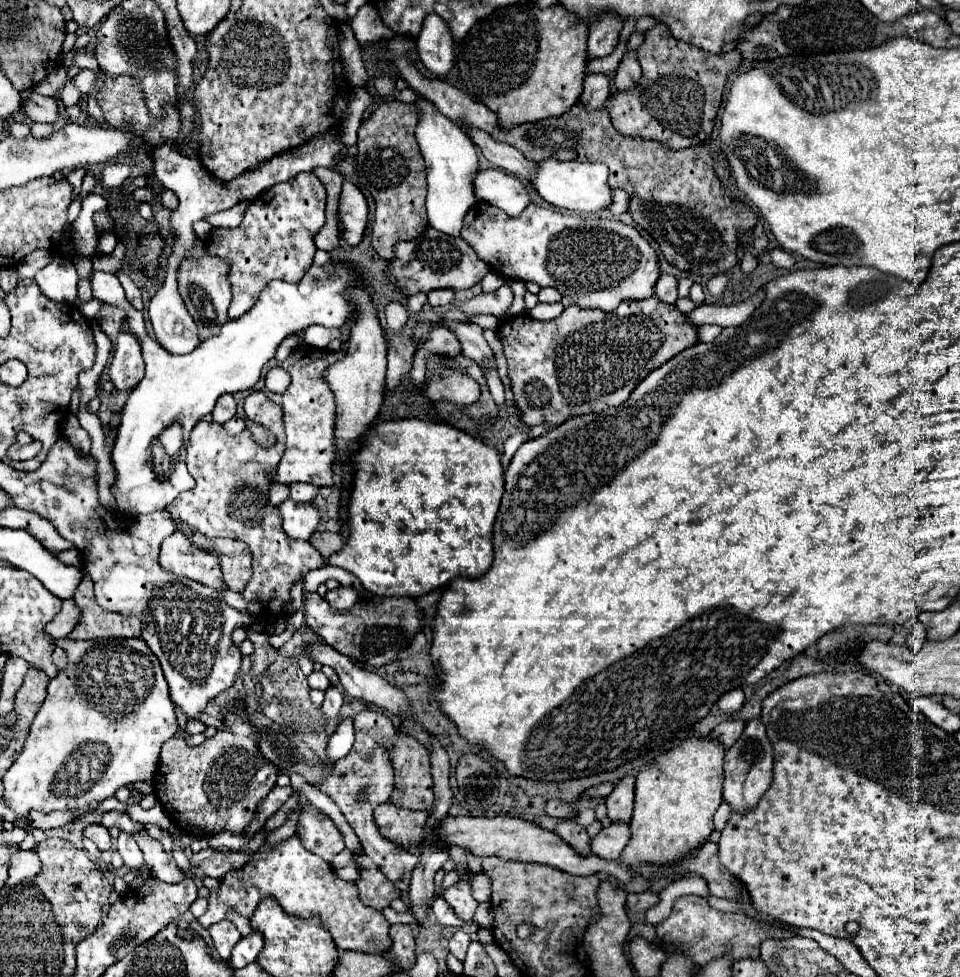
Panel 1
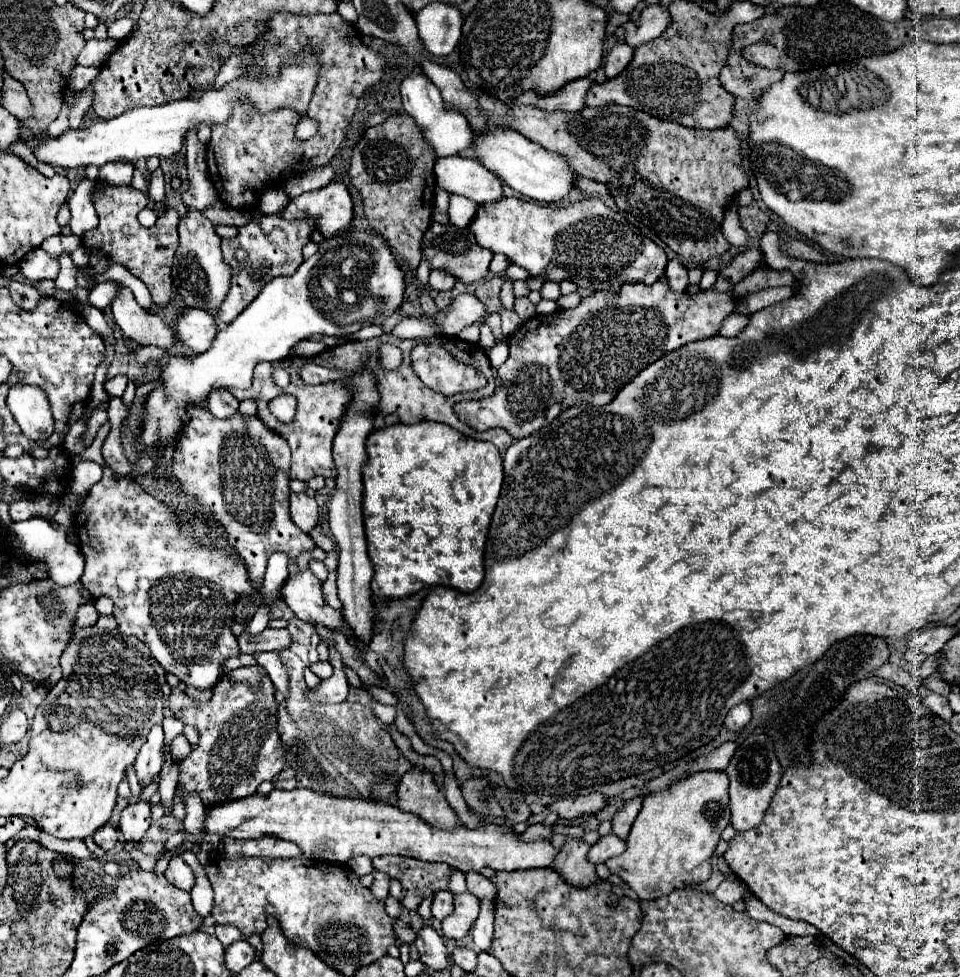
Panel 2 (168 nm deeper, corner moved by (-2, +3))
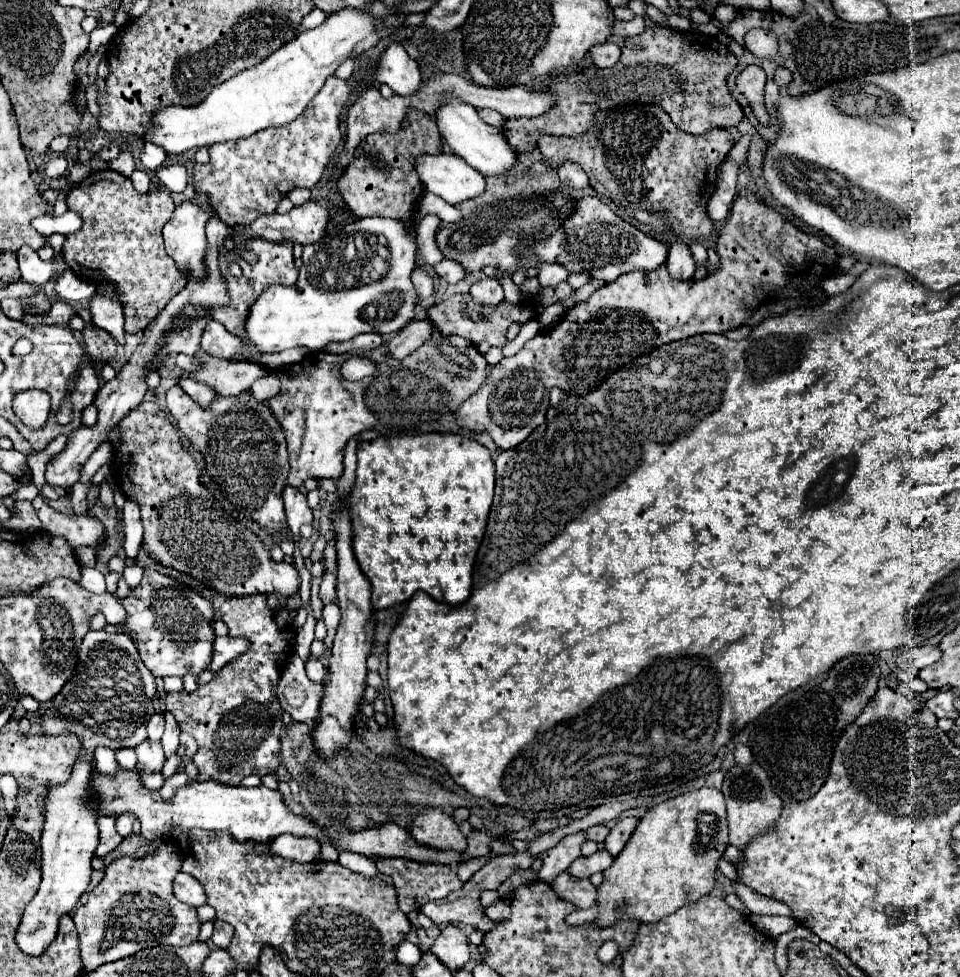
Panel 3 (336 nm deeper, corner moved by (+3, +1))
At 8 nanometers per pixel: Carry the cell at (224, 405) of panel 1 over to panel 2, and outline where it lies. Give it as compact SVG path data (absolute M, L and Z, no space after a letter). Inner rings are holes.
M217 390L217 392L211 392L211 396L207 398L207 406L211 410L213 416L217 418L227 418L227 416L233 416L237 412L237 398L227 392L227 390Z

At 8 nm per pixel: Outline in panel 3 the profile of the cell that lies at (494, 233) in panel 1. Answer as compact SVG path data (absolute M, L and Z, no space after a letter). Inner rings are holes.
M582 198L578 200L576 212L556 230L550 238L536 242L530 250L532 256L538 256L544 262L564 264L570 272L590 272L592 278L604 280L606 284L616 280L624 272L656 270L666 262L668 244L646 236L630 222L616 216L600 198Z

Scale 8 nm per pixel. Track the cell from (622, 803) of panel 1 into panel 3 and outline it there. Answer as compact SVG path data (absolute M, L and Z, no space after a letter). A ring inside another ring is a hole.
M620 818L620 820L616 822L616 826L612 828L610 836L604 840L606 850L608 850L614 858L624 850L626 842L630 840L632 832L636 830L636 826L638 826L638 820L636 820L636 818Z

